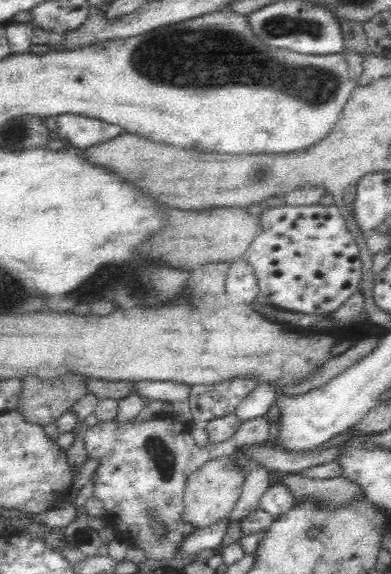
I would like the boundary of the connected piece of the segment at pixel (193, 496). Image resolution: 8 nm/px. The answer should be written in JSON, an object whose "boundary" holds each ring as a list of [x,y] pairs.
{"boundary":[[[233,454],[206,461],[188,477],[184,491],[184,519],[194,528],[207,528],[229,518],[240,498],[243,474],[233,464]]]}

